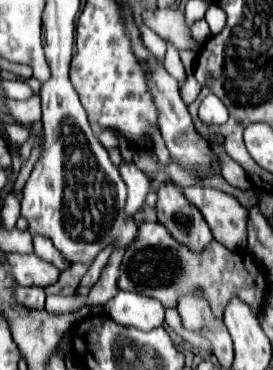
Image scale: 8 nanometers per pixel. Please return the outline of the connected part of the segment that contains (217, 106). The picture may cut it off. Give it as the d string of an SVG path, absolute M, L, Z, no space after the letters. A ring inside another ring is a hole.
M208 94L198 108L198 116L204 124L224 124L228 120L228 108L214 94Z

